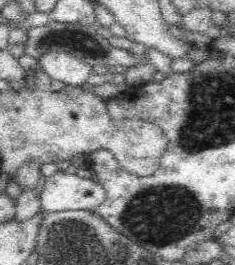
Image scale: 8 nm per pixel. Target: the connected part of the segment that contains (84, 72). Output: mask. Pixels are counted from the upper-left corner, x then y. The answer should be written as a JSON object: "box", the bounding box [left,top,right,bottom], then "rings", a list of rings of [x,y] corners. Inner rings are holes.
{"box":[39,51,93,88],"rings":[[[65,51],[45,53],[39,61],[43,72],[51,80],[63,83],[67,87],[81,88],[93,74],[92,67],[85,61]]]}

